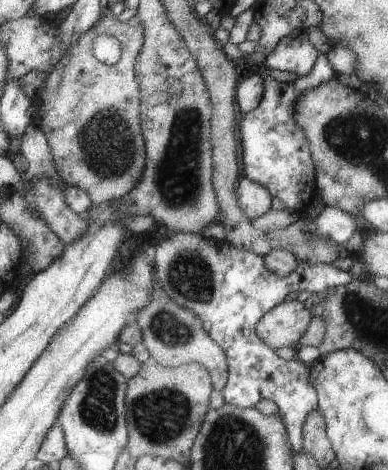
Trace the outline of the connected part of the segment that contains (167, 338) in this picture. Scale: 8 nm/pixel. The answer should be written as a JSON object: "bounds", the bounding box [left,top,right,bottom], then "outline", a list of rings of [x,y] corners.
{"bounds":[133,284,227,391],"outline":[[[154,284],[149,303],[135,312],[133,321],[140,327],[141,341],[149,352],[150,363],[163,367],[177,367],[188,363],[201,364],[208,374],[211,374],[214,390],[221,391],[224,388],[227,379],[224,351],[208,336],[201,320],[190,310],[174,304],[160,284]]]}

